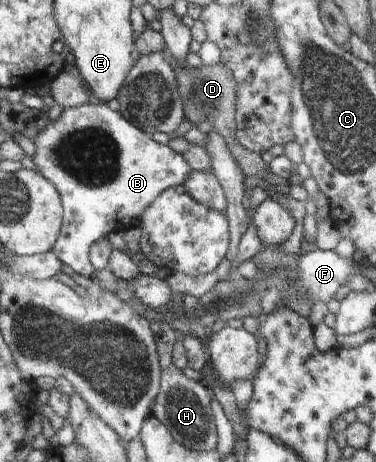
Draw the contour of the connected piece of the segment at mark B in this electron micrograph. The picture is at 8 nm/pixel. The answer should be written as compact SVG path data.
M94 99L85 105L64 109L56 121L52 121L42 133L34 137L33 142L36 145L36 155L32 160L37 173L56 187L63 206L62 226L52 253L62 264L88 278L95 271L89 261L90 247L98 239L110 236L113 232L124 232L130 225L138 223L142 211L160 193L184 185L186 177L192 173L182 154L175 153L167 145L156 143L152 136L131 125L118 111L113 111L108 103Z

